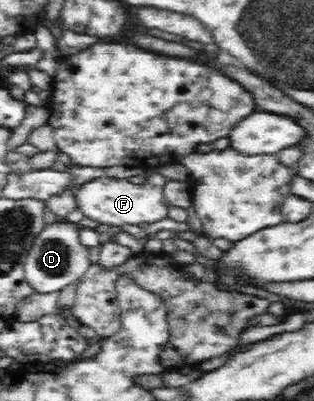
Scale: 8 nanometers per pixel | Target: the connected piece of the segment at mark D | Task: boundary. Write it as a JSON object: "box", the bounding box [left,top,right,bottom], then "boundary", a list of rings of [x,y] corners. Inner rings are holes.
{"box":[24,220,91,293],"boundary":[[[65,220],[46,224],[43,231],[37,234],[26,257],[24,270],[31,287],[39,293],[52,293],[82,278],[91,264],[89,248],[79,242],[79,227]]]}

